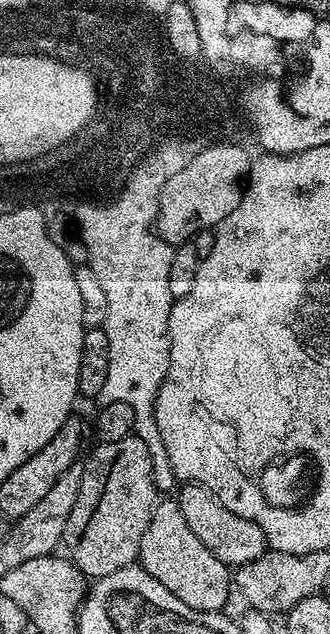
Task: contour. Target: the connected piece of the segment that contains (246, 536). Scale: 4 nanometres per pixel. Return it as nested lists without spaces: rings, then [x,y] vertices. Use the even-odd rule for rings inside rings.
[[[184,483],[178,489],[177,499],[181,514],[185,514],[185,522],[189,522],[189,530],[193,530],[193,534],[197,534],[197,538],[201,538],[201,543],[209,549],[209,554],[213,554],[213,558],[221,558],[223,564],[248,564],[268,551],[267,536],[261,526],[257,526],[257,522],[249,522],[249,518],[241,518],[241,514],[233,514],[233,510],[216,500],[213,493],[203,485]]]

